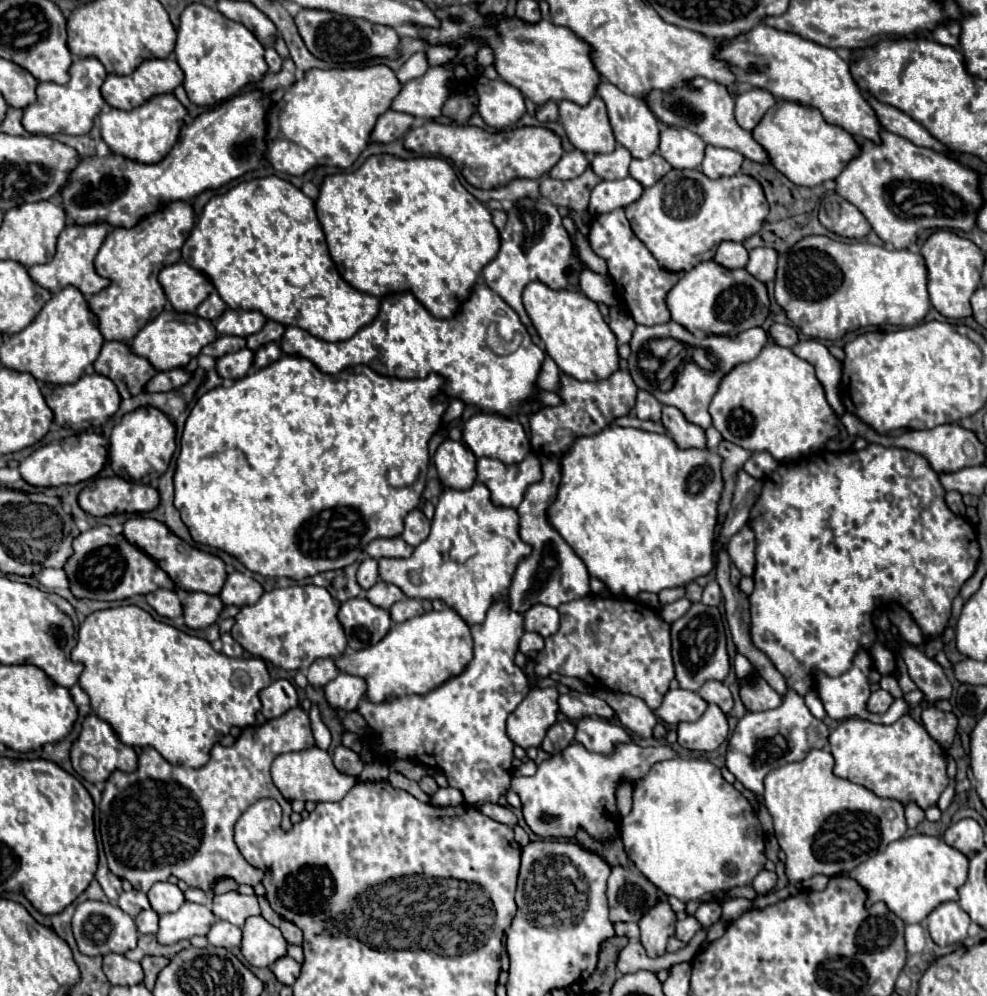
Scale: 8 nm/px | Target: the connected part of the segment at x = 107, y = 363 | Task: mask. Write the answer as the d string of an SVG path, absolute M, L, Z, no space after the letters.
M119 341L103 343L101 353L93 363L93 369L99 375L111 377L121 397L139 395L145 383L157 373L147 359L133 355L127 343L119 343Z

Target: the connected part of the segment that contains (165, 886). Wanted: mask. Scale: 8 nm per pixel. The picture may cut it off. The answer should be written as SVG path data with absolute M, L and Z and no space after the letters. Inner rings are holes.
M169 881L165 883L155 883L149 891L147 891L147 899L151 903L151 907L159 913L159 915L165 915L165 913L173 913L175 909L179 909L183 903L185 903L185 897L181 893L181 889Z

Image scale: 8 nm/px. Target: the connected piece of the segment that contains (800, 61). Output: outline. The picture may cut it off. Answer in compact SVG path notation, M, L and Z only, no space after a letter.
M761 23L755 29L737 35L721 47L719 57L727 61L745 87L759 87L769 91L777 101L787 99L821 111L823 119L851 133L853 137L867 139L879 145L883 125L879 123L873 107L855 85L849 63L843 61L833 49L803 39L797 33L777 31Z

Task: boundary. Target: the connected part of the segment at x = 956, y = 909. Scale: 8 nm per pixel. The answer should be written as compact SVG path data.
M947 901L941 903L937 909L933 909L925 923L931 939L937 945L945 947L945 945L961 943L967 937L967 929L971 921L969 915L955 901Z

